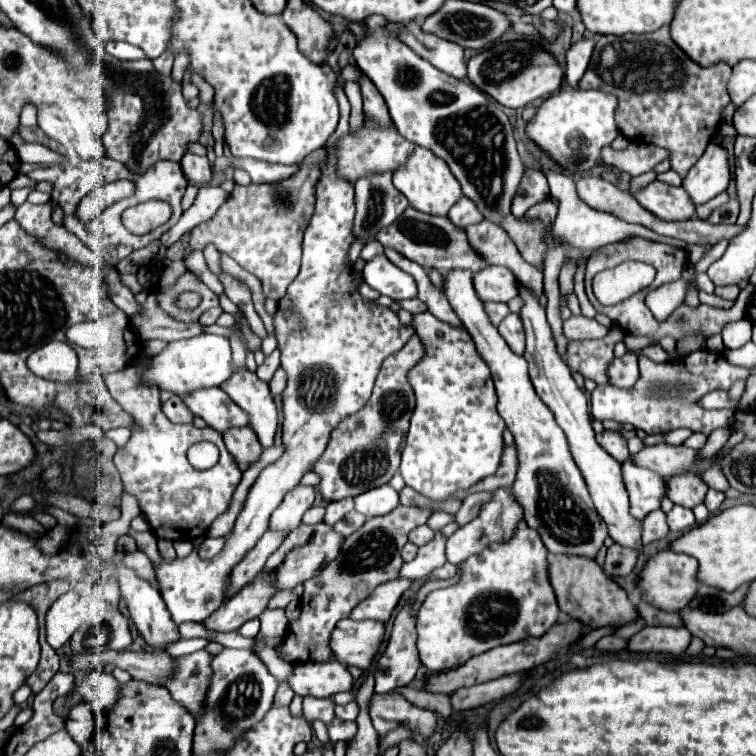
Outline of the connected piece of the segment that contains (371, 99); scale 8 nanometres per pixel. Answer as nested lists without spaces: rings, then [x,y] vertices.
[[[365,74],[359,76],[357,84],[359,84],[359,88],[361,88],[363,110],[365,110],[365,114],[367,114],[367,116],[373,116],[375,120],[379,120],[381,124],[387,126],[389,120],[391,120],[391,116],[389,116],[389,112],[387,112],[385,100],[383,100],[383,96],[379,96],[375,84],[371,84],[371,80],[369,80]]]

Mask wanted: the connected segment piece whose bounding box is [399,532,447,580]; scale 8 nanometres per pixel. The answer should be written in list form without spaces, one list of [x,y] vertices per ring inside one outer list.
[[[437,532],[431,542],[419,548],[419,554],[415,556],[415,560],[403,564],[399,576],[409,578],[409,580],[419,580],[419,578],[427,578],[435,568],[443,566],[445,564],[445,540],[447,538],[441,532]]]

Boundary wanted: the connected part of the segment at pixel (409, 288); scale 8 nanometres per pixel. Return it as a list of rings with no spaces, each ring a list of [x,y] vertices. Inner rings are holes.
[[[375,256],[369,260],[363,268],[363,274],[371,288],[393,300],[407,300],[417,296],[417,284],[413,276],[391,264],[387,256]]]

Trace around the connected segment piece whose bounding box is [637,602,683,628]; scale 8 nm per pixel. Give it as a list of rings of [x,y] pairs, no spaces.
[[[645,602],[637,604],[637,610],[641,614],[641,618],[645,618],[647,626],[673,626],[673,628],[681,628],[683,626],[683,618],[679,614],[671,614],[671,612],[663,612],[659,608],[653,608]]]

